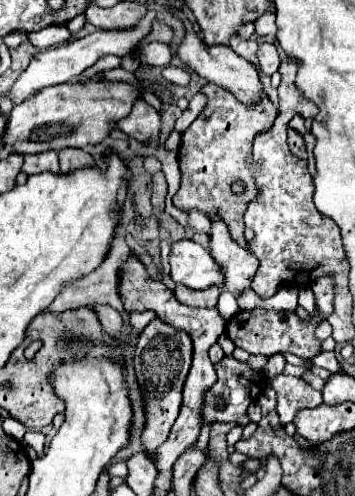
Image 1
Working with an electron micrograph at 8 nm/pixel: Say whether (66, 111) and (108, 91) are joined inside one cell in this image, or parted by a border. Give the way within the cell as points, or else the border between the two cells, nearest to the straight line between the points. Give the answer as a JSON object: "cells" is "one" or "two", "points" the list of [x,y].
{"cells":"one","points":[[84,100]]}

